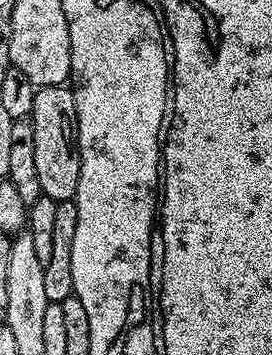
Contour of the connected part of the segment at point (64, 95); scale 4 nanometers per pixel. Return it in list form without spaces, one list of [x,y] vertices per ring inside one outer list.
[[[61,84],[38,89],[29,119],[33,126],[33,159],[37,161],[37,178],[41,181],[43,195],[56,202],[74,200],[77,178],[81,174],[74,91]]]

